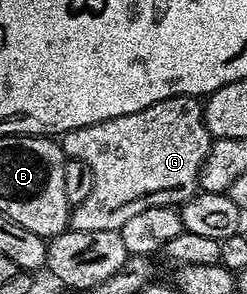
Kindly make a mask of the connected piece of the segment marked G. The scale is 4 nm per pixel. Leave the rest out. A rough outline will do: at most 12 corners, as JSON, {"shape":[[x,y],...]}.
{"shape":[[198,97],[81,131],[93,191],[70,228],[118,231],[199,189]]}

